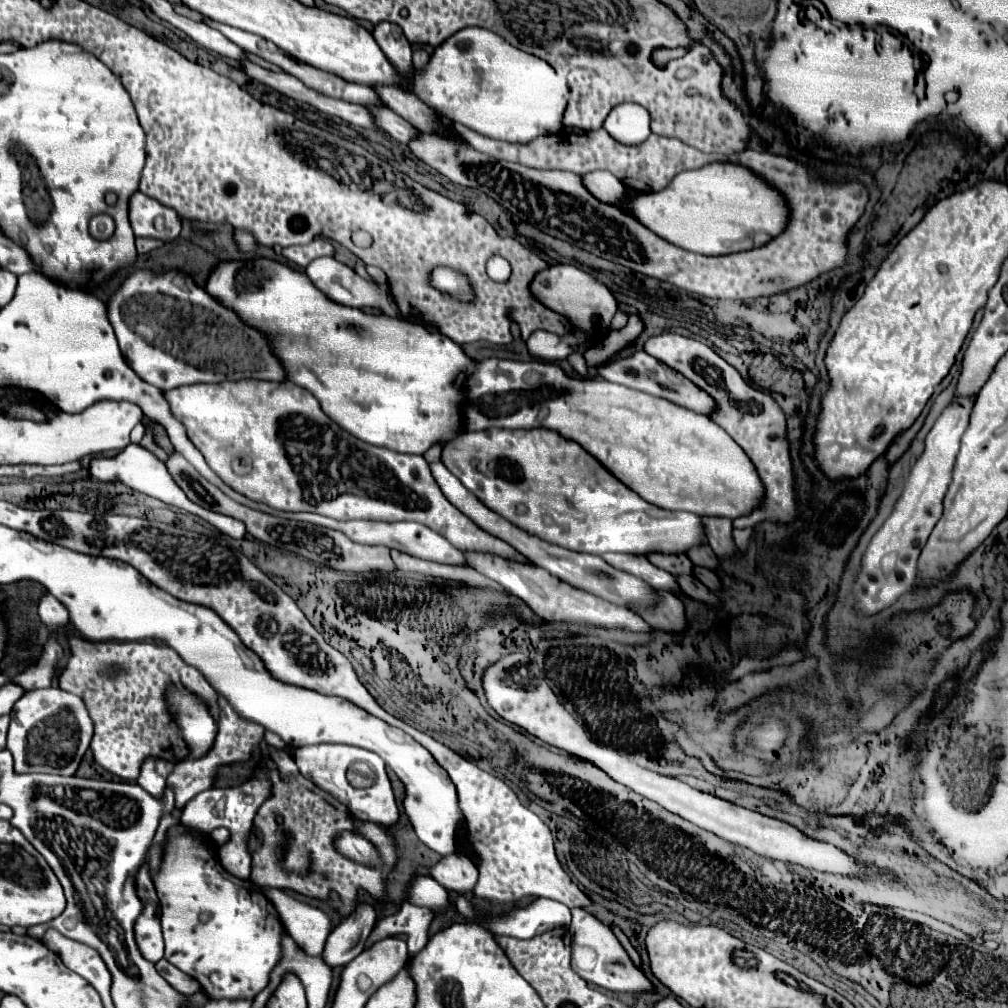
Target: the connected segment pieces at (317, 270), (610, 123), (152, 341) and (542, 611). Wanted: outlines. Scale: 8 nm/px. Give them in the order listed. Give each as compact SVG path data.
M319 257L315 261L311 261L305 269L305 273L311 277L311 281L325 293L329 295L329 299L349 305L349 307L379 307L383 313L393 315L393 301L391 301L391 293L389 293L389 285L377 285L377 283L369 283L363 277L359 277L351 267L339 263L335 257Z
M621 103L607 115L603 127L619 143L643 143L651 135L649 111L635 103Z
M133 271L107 309L127 365L161 391L225 379L285 381L285 371L269 351L265 337L175 271L165 275Z
M465 553L469 563L473 565L475 571L483 573L485 577L497 581L499 585L503 585L511 595L519 597L521 601L525 601L535 615L539 615L541 619L549 619L549 621L573 621L573 623L587 623L587 625L595 625L595 627L603 627L603 629L625 629L631 633L651 633L653 627L641 619L637 613L629 611L627 607L619 607L613 605L601 597L595 597L579 587L573 587L561 579L557 579L555 575L551 575L549 571L545 571L543 567L537 565L523 565L523 563L509 563L501 557L493 557L493 555L477 555L477 553Z

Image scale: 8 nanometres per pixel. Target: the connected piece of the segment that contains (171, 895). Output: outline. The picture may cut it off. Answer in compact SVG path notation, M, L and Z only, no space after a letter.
M191 837L169 841L161 871L153 877L161 901L161 927L165 937L165 957L183 973L199 981L211 999L253 999L269 981L269 971L279 959L281 921L273 903L251 883L229 875L215 853L201 847Z

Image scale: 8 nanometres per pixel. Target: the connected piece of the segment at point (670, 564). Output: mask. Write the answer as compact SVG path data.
M651 553L647 559L657 565L659 569L665 569L667 573L675 577L693 577L693 563L687 555L661 555L661 553Z

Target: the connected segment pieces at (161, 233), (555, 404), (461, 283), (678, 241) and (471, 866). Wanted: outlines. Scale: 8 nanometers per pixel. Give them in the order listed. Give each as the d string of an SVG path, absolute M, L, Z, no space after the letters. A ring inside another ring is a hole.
M141 191L129 197L129 221L137 237L154 237L164 242L178 237L182 229L182 222L173 209Z
M485 359L479 361L477 371L473 371L473 375L467 381L467 401L463 407L463 415L465 415L465 427L467 431L481 431L481 429L491 429L491 427L501 427L501 429L531 429L531 427L547 427L547 429L555 429L559 431L563 437L577 441L583 449L587 449L593 457L597 457L617 479L621 479L627 487L631 487L635 493L639 493L645 501L655 503L657 507L663 509L671 509L671 511L689 511L701 517L729 517L729 519L737 519L737 517L745 517L751 515L751 511L755 511L761 505L763 499L763 487L761 487L761 477L757 475L757 467L753 467L753 461L749 459L749 455L745 455L745 451L741 451L741 447L737 447L737 443L733 443L733 439L729 439L727 431L723 427L717 427L717 423L713 423L713 419L709 419L707 415L699 415L695 411L689 411L685 407L679 407L667 399L661 397L653 397L617 383L609 383L609 381L599 381L599 379L589 379L589 381L581 381L581 379L573 379L567 377L565 371L559 365L553 363L541 363L541 361L509 361L509 359Z
M437 267L431 275L431 283L439 291L449 291L453 295L459 295L463 301L471 299L471 287L467 279L449 267Z
M707 163L705 167L683 171L663 191L637 197L629 195L623 183L609 171L591 171L583 175L583 181L603 203L621 205L619 199L631 197L629 209L633 207L633 215L645 227L669 243L701 255L727 255L763 247L773 235L785 231L785 217L789 219L785 195L773 191L761 175L747 167L737 167L737 163Z
M463 853L443 857L439 863L427 868L429 875L447 891L467 895L477 883L477 865Z

